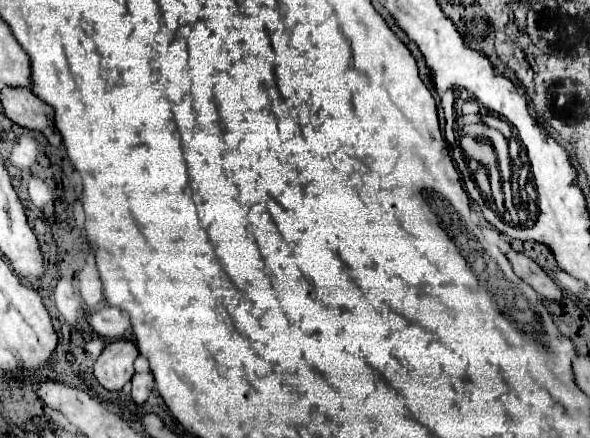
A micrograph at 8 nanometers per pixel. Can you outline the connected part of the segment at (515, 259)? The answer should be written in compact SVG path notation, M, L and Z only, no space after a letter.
M510 252L508 260L514 268L514 272L528 282L542 298L546 300L554 300L554 302L562 302L562 288L528 256L520 254L520 252Z

